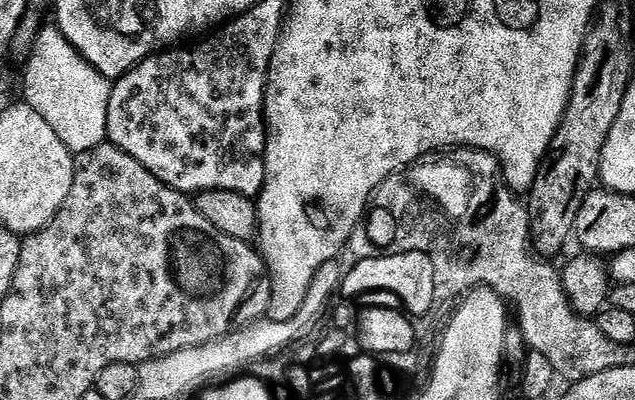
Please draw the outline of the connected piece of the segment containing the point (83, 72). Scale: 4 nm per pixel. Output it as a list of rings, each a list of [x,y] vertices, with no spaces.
[[[42,27],[25,61],[22,99],[65,142],[72,154],[88,152],[107,140],[107,115],[112,81],[103,76],[65,38],[58,27]]]

